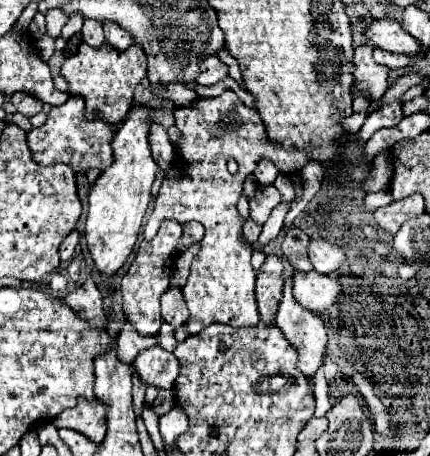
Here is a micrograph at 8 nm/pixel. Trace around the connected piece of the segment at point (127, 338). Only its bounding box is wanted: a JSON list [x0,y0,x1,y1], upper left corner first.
[117,321,157,363]

